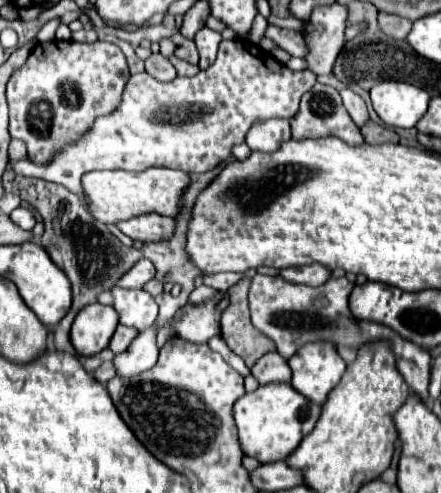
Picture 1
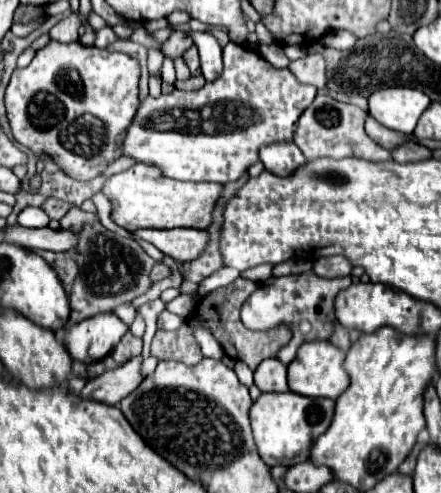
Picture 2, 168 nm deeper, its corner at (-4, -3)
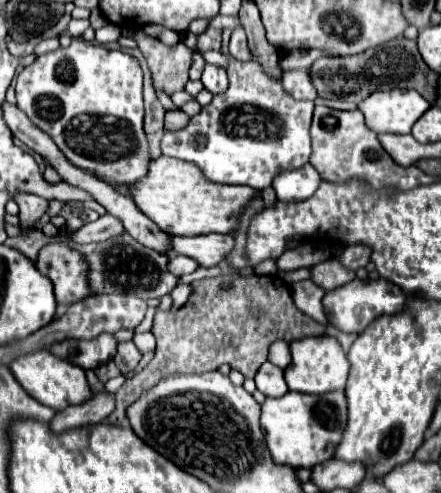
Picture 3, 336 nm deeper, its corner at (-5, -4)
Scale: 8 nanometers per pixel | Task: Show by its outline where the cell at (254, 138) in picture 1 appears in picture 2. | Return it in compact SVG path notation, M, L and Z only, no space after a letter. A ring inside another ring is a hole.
M269 144L269 148L261 148L261 162L269 172L285 178L301 168L307 160L295 144Z

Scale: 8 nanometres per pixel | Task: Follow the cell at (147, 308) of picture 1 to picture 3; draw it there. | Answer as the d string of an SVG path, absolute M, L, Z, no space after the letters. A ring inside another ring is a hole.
M146 331L146 333L136 333L136 335L134 335L134 343L136 343L136 347L138 347L142 353L152 351L152 349L154 349L154 335L152 335L150 331Z

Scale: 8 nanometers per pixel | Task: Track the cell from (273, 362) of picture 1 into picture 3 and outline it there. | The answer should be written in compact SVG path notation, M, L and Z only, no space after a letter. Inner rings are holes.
M266 361L258 373L256 373L256 387L262 391L266 397L282 397L288 393L288 385L284 379L284 371L270 361Z

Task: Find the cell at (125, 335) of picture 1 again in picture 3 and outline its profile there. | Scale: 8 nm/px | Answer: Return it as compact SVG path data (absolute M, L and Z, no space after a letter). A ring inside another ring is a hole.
M126 341L126 343L120 343L118 345L118 353L114 357L114 363L120 371L124 373L132 373L138 365L138 361L142 359L142 353L136 349L136 345L132 341Z

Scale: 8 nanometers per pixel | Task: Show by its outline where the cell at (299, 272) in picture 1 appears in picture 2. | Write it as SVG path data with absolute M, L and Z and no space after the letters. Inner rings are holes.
M329 256L329 258L319 258L313 264L313 270L315 274L325 278L337 278L337 276L349 276L353 264L345 256Z

